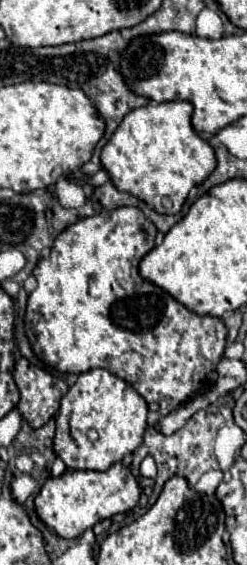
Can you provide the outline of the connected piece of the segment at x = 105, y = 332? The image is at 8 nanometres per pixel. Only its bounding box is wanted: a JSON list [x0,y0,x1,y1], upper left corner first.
[27,206,227,414]

